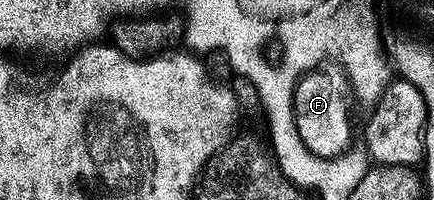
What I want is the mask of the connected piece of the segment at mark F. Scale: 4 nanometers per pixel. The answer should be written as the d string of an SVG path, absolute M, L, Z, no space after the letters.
M328 65L308 72L295 89L295 125L303 144L316 156L331 159L349 148L350 123L347 97L350 97L348 79L341 68Z

